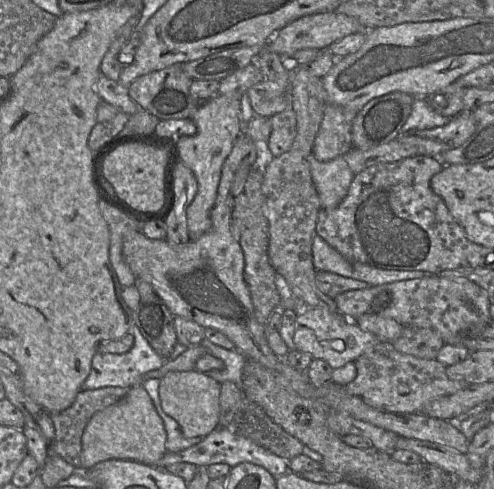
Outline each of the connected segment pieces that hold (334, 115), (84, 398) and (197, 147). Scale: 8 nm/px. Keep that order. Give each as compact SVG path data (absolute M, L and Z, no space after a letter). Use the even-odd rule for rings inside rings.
M326 102L312 146L312 154L317 160L330 161L353 149L352 119L350 112Z
M108 386L99 389L83 389L73 404L59 413L50 413L55 428L55 437L50 447L50 454L57 454L72 466L81 467L82 435L90 419L99 411L120 401L131 388Z
M217 93L202 101L191 119L196 124L196 133L176 139L180 159L192 170L197 180L197 192L187 208L187 225L192 239L203 235L212 227L211 210L217 197L222 166L240 135L241 100Z

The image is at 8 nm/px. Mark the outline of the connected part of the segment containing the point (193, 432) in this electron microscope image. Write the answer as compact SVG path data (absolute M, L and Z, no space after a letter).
M195 370L169 372L161 378L159 385L159 398L163 411L176 420L187 438L204 438L218 427L220 393L220 383Z

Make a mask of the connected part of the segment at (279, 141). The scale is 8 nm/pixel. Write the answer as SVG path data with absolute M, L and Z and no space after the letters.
M292 107L270 117L272 130L267 147L274 157L287 152L297 134L297 116Z

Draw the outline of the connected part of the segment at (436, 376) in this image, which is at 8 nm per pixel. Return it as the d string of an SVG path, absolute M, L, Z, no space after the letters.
M377 343L361 355L355 364L357 375L345 386L346 390L360 397L367 405L394 414L420 413L426 403L466 387L465 382L450 379L447 367L438 360L403 354L390 343Z

